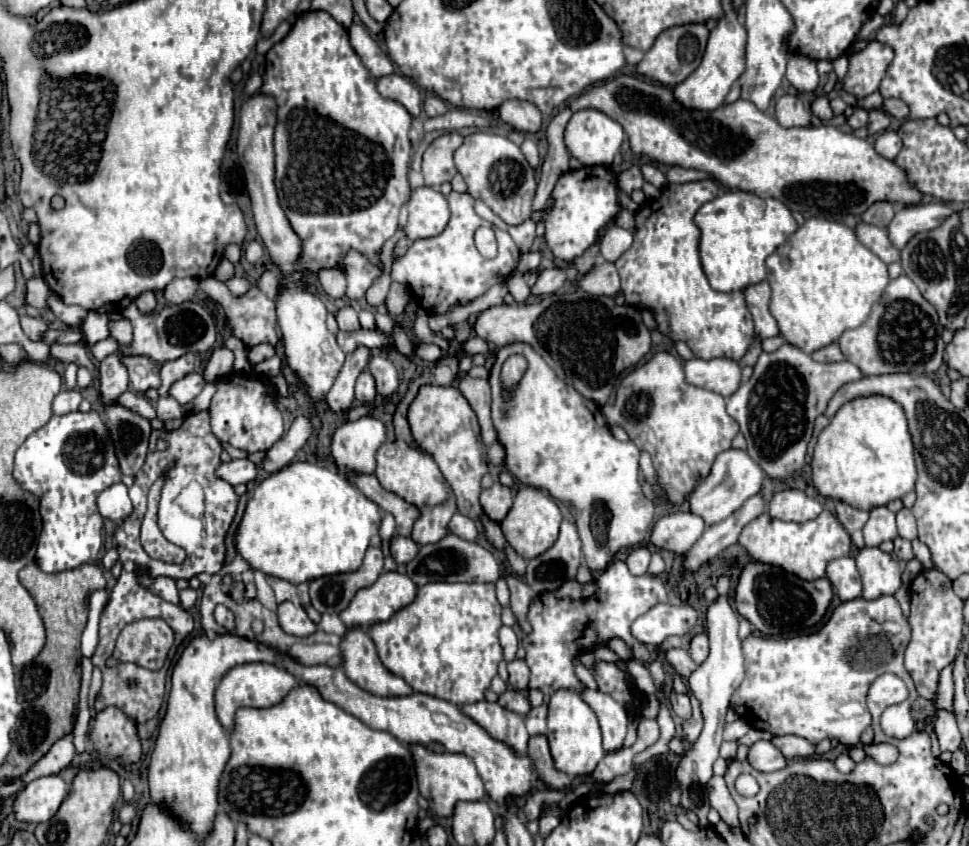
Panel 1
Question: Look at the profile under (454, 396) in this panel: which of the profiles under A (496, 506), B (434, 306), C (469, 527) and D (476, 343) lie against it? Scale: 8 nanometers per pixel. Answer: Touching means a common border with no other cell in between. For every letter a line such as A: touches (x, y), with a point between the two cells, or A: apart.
A: touches (480, 502)
B: apart
C: touches (470, 517)
D: apart

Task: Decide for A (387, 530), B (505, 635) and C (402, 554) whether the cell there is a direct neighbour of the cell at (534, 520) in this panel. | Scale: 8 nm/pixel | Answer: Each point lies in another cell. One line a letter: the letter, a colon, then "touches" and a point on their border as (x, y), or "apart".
A: apart
B: apart
C: apart

